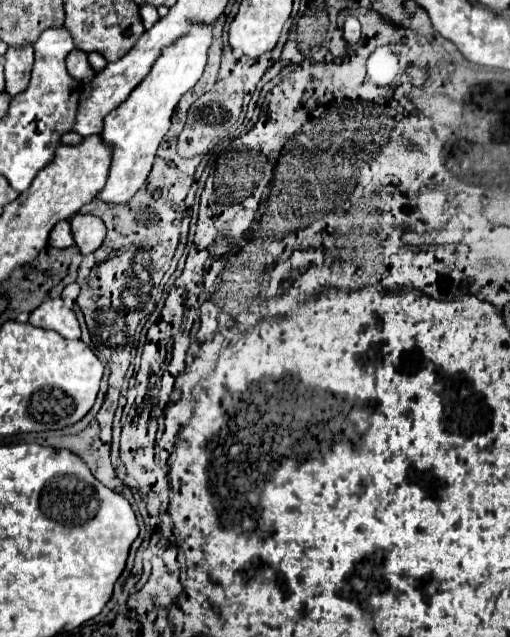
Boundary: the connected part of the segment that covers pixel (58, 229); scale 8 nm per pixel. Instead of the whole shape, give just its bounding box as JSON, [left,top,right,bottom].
[48,222,74,248]

